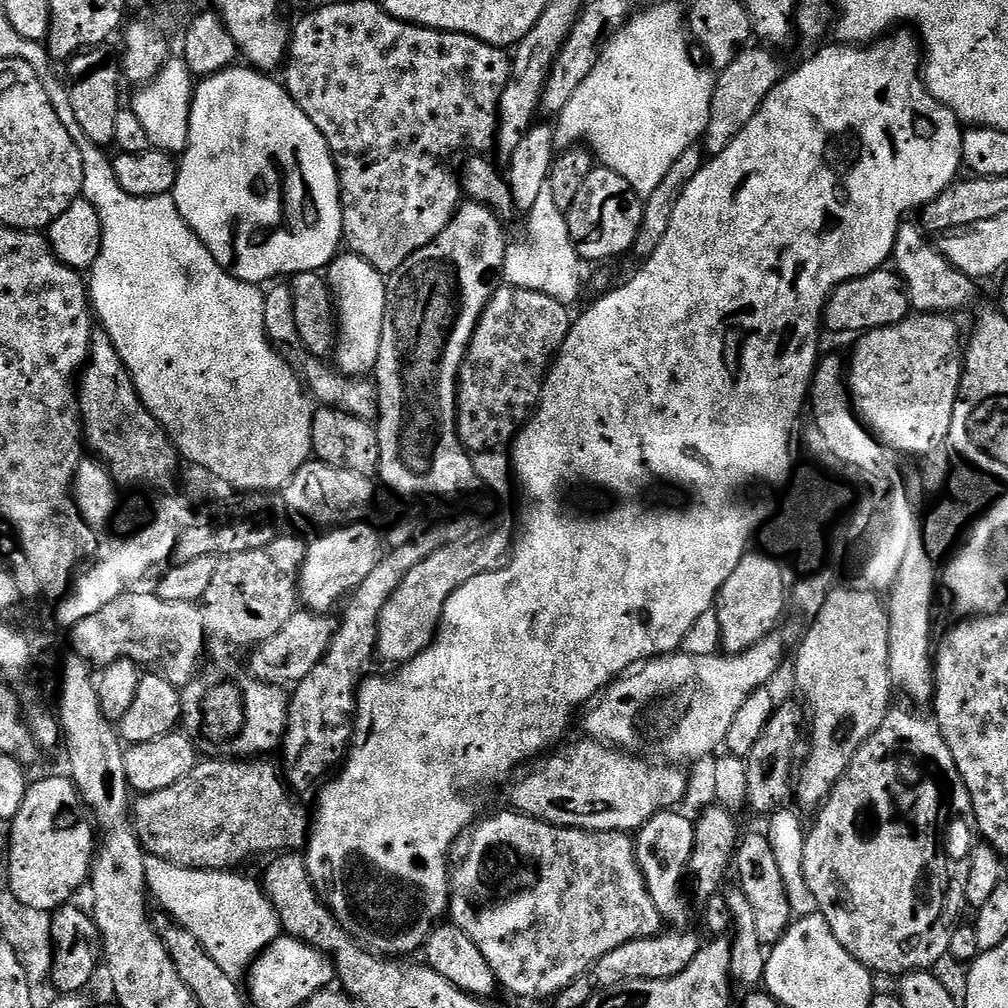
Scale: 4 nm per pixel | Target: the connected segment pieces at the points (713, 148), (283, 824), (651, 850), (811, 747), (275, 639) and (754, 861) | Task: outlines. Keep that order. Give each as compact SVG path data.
M756 46L760 48L745 47L736 55L735 60L730 62L730 66L719 69L718 75L715 77L712 85L712 101L710 102L710 116L708 118L708 128L705 129L702 137L702 147L709 157L722 154L722 150L726 150L726 146L730 146L737 134L742 130L742 126L746 126L746 122L750 122L750 118L754 118L754 114L762 106L762 102L770 94L770 90L774 90L774 86L778 81L783 80L786 75L786 68L776 64L775 51L769 50L764 46Z
M204 758L174 786L154 790L135 797L130 808L132 824L140 847L150 856L157 856L183 868L214 872L232 870L251 856L280 854L285 850L300 850L307 845L310 820L300 813L292 801L293 793L286 787L281 769L268 758Z
M669 810L654 814L635 833L636 860L644 872L644 885L658 910L661 921L668 926L684 926L688 920L688 908L680 897L680 883L689 871L696 837L696 824L688 821L680 810Z
M836 586L833 587L832 592L826 598L826 602L822 602L816 617L809 623L812 625L809 626L808 633L805 634L804 641L800 644L800 653L796 656L796 684L800 687L801 694L804 695L802 704L806 709L807 719L810 721L806 728L806 751L803 753L802 763L799 765L798 775L794 780L794 800L795 803L801 804L801 806L799 805L801 809L819 809L820 805L828 799L833 786L844 776L850 762L854 758L854 754L876 733L878 726L882 726L886 714L893 707L892 693L894 694L894 687L891 682L890 666L888 665L888 659L890 658L890 618L888 617L888 607L889 605L877 593L871 590L865 590L860 586L857 586L857 588L840 588L840 586Z
M298 610L286 620L276 634L251 649L252 661L247 671L260 681L277 686L294 686L306 678L325 656L334 631L333 621L327 615Z
M763 831L752 832L739 841L734 857L734 876L740 879L739 891L746 894L746 902L754 908L754 926L758 926L758 938L765 946L777 944L794 917L786 898L786 886L782 882L782 870L778 870L778 858L774 858L774 846Z

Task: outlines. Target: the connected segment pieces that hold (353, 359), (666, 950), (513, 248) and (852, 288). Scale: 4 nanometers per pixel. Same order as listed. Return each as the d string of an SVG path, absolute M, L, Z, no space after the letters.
M341 253L326 269L326 279L337 310L336 347L332 360L345 376L361 377L371 373L377 364L381 346L382 322L385 321L387 279L361 256Z
M664 930L655 936L643 936L640 940L626 942L626 946L618 946L618 950L610 950L610 954L602 954L594 966L596 980L601 989L606 990L615 984L625 984L631 980L665 980L674 978L674 974L682 974L702 947L699 940L688 930Z
M547 190L538 194L538 202L534 202L534 210L527 213L526 220L529 240L524 240L521 244L509 243L504 259L503 283L514 288L546 294L569 306L575 305L575 300L580 296L582 261L576 253L576 247L572 245L572 239L562 227L562 214L553 206Z
M877 270L862 278L854 278L838 286L824 307L823 327L832 332L873 332L876 328L889 328L908 319L910 305L903 280L892 270Z

